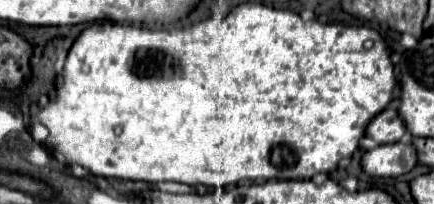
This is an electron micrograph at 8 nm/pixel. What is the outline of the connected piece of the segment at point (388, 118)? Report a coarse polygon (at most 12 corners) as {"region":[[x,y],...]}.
{"region":[[395,104],[367,124],[365,136],[395,144],[407,136]]}

